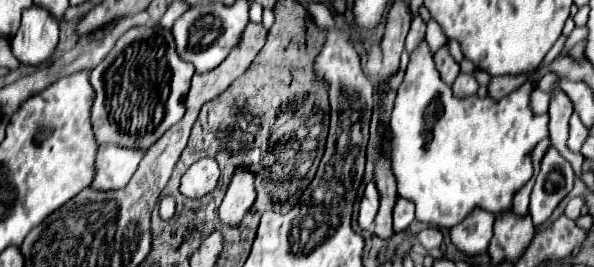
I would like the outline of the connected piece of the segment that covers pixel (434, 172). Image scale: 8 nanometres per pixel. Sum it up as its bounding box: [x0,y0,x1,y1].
[390,43,548,227]

